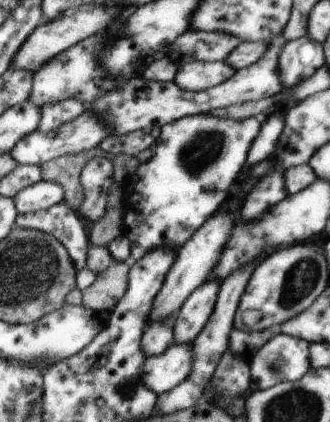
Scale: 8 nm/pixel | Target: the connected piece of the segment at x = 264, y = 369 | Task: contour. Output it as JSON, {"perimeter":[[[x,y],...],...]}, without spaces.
{"perimeter":[[[277,330],[248,363],[250,391],[267,390],[280,382],[300,379],[311,368],[309,344]]]}

